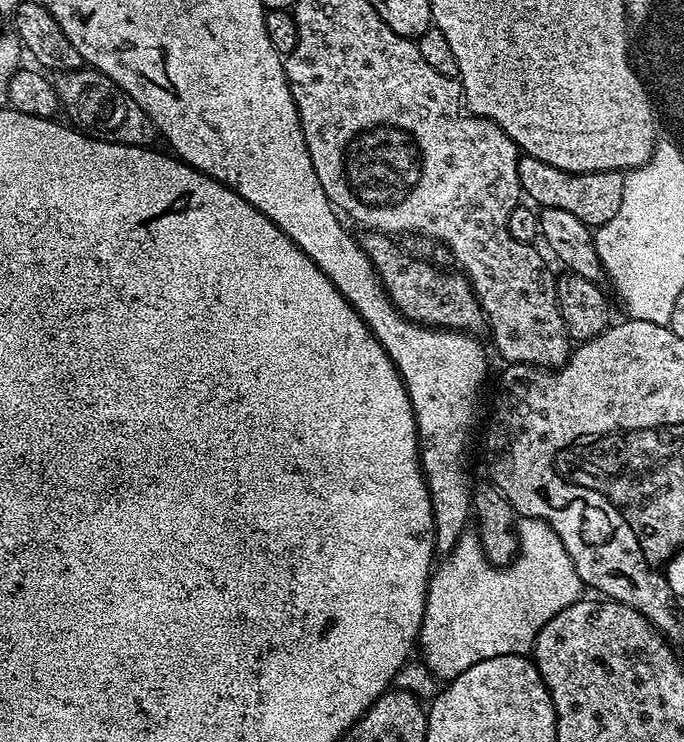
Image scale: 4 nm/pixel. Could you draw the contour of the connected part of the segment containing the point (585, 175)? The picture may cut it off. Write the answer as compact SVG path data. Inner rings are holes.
M521 155L518 162L518 178L520 190L528 196L533 205L540 208L567 210L584 224L599 226L610 222L614 214L618 214L618 206L622 206L622 190L624 189L624 172L567 172L558 170L546 162L538 162L538 158Z

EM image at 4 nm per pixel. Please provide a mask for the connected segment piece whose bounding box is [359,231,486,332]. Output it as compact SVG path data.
M365 231L363 235L359 237L360 247L370 258L393 306L402 315L417 324L449 331L476 332L476 329L485 325L484 311L467 276L456 270L441 270L437 265L428 263L427 259L415 260L407 256L396 245L399 243L383 232Z

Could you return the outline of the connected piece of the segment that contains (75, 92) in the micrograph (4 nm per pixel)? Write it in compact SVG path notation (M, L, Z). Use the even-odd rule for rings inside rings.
M81 66L73 72L59 73L54 85L63 115L68 115L67 119L84 135L139 148L157 143L158 133L150 114L146 114L146 110L142 110L142 106L138 106L138 102L134 102L134 98L130 98L130 94L123 92L113 80L106 78L106 74Z

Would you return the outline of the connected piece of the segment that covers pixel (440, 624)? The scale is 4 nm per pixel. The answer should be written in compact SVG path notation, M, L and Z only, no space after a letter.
M523 517L515 525L518 551L516 561L505 568L496 568L492 560L484 554L477 533L465 530L458 542L446 555L444 560L435 565L428 581L428 593L424 599L424 617L420 623L418 637L419 651L424 651L422 663L432 671L437 681L453 680L458 674L470 670L470 666L478 666L478 662L486 662L486 658L499 656L528 656L531 653L536 636L566 606L575 604L582 596L582 585L574 570L574 562L570 562L570 554L566 554L566 546L545 520Z

